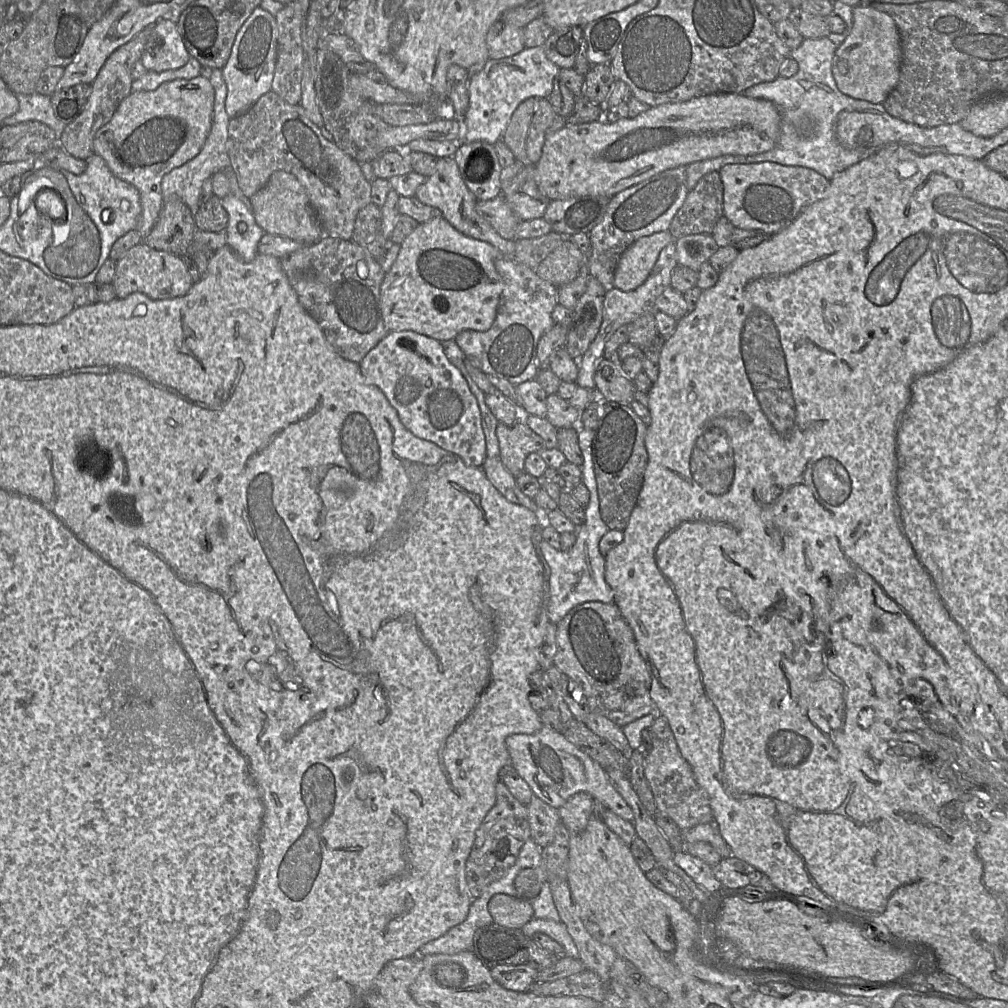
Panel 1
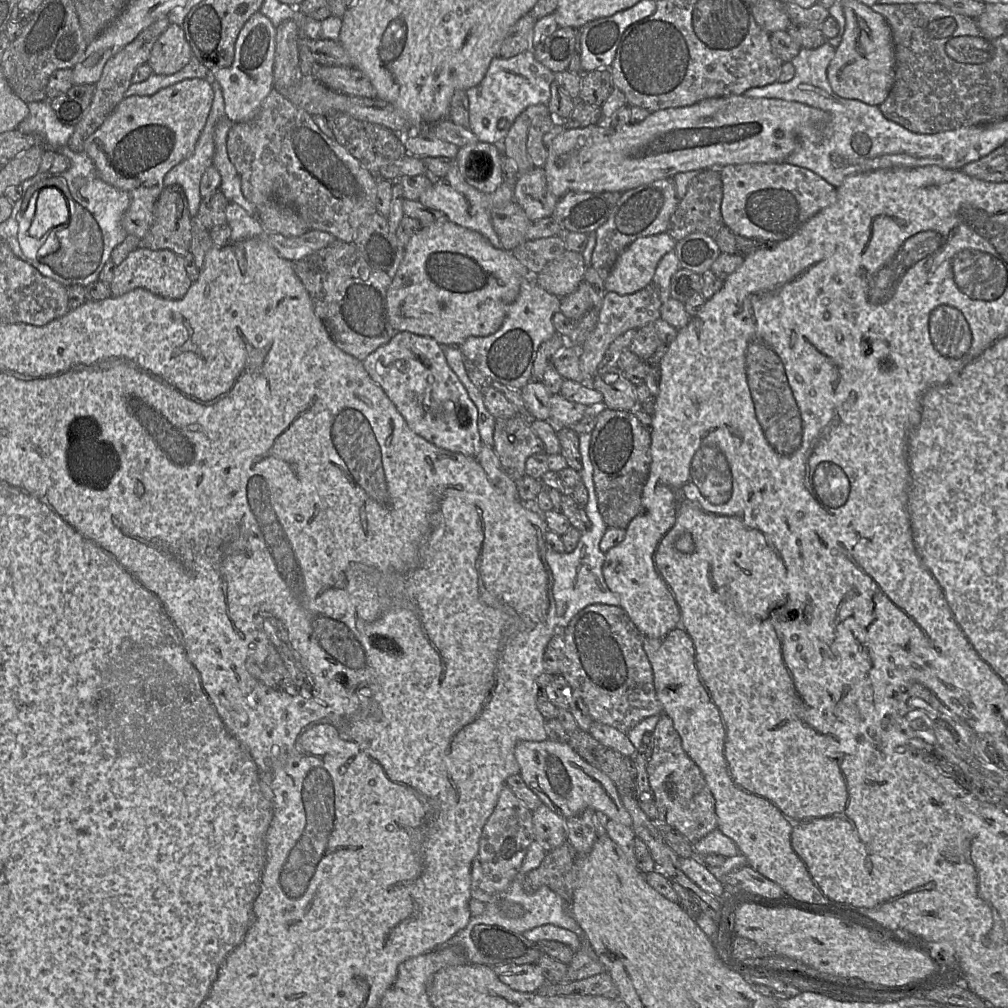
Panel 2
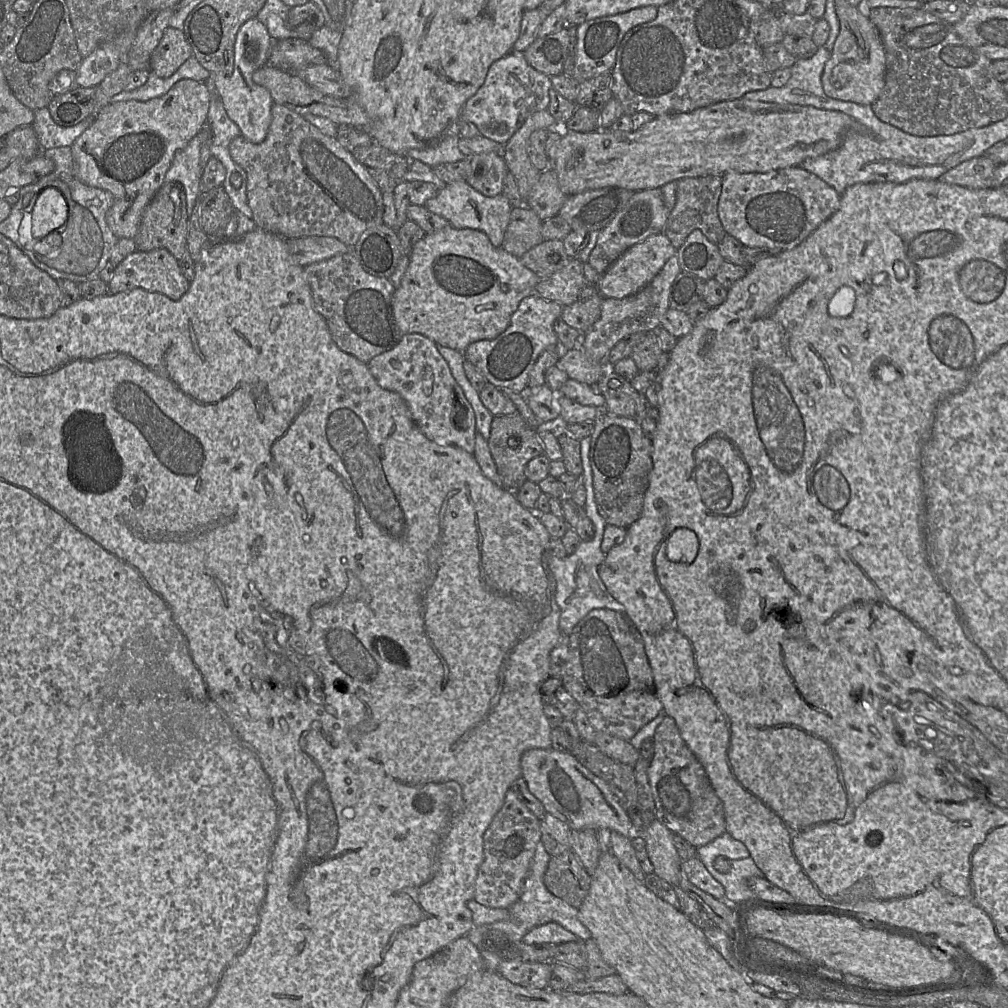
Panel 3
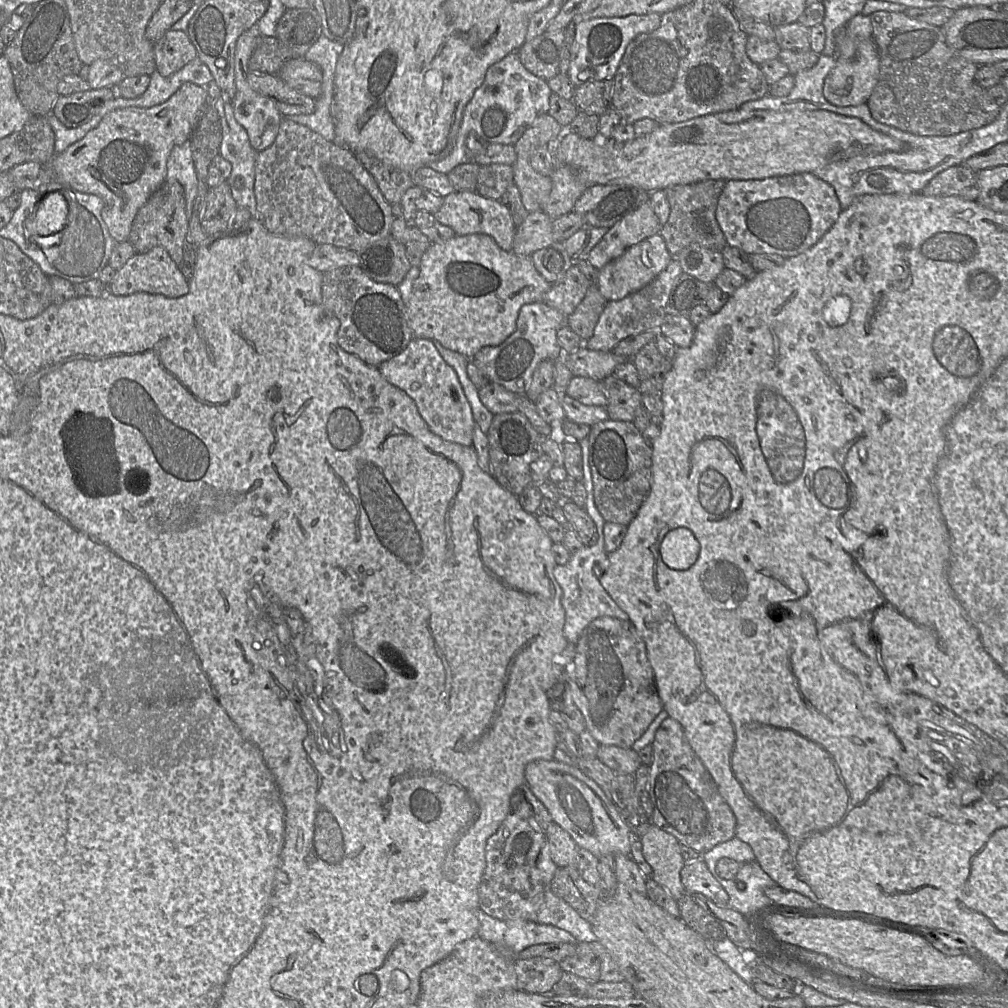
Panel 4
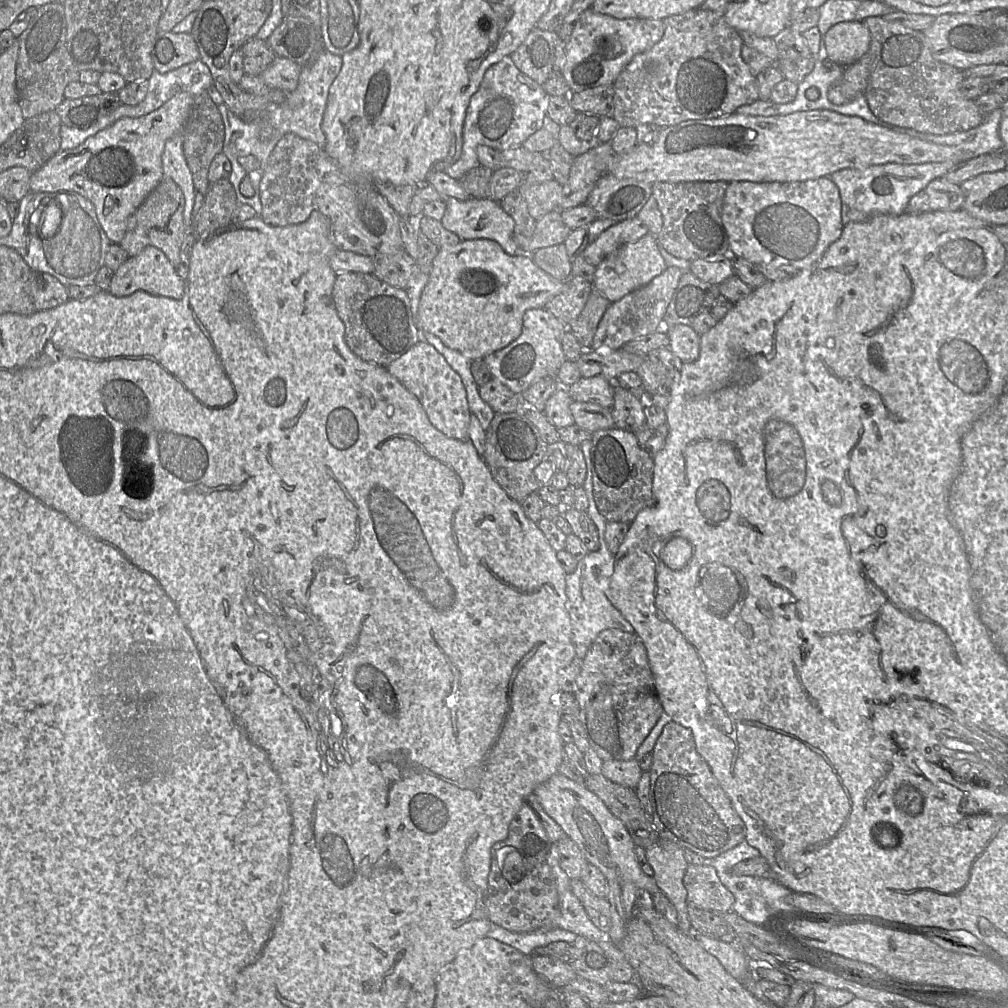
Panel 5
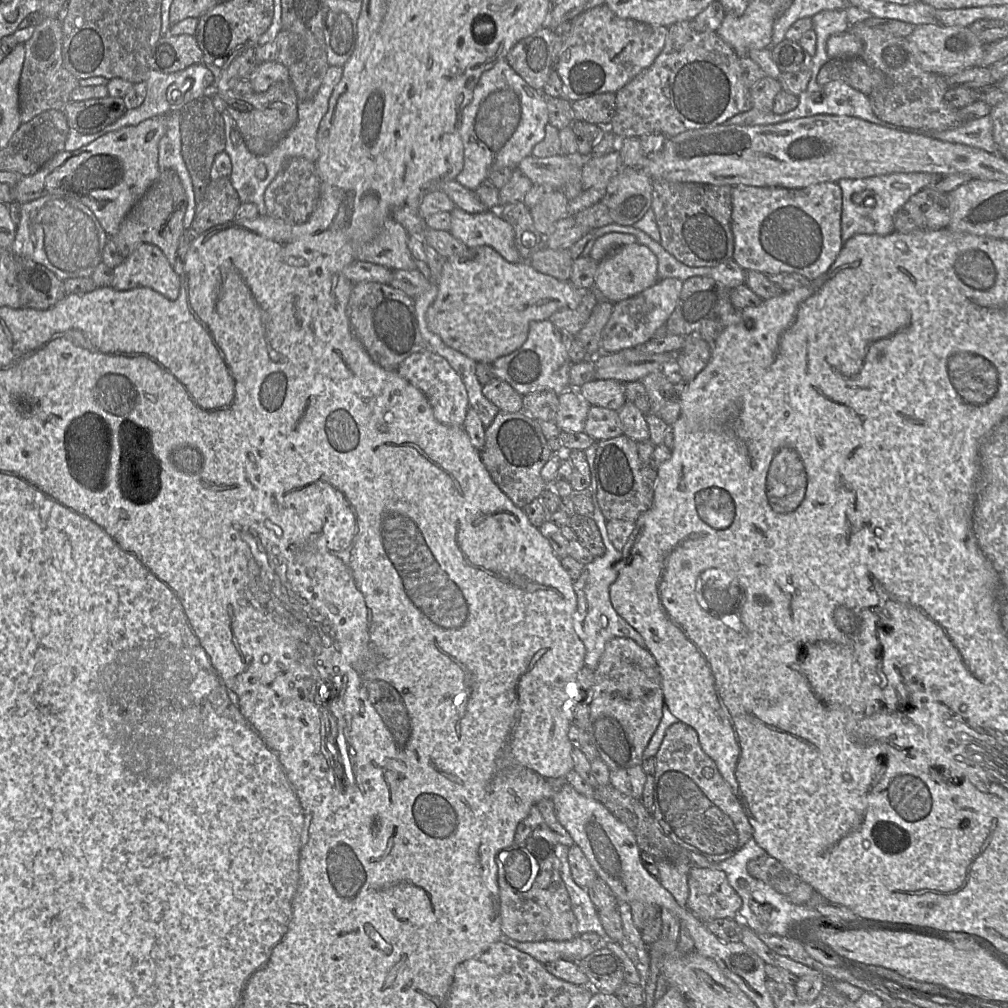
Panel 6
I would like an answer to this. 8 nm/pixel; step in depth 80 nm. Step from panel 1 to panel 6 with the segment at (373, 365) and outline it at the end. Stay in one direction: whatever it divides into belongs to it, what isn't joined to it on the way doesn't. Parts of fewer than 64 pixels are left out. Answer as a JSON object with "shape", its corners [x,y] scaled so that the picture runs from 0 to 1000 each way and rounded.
{"shape":[[[428,346],[410,350],[396,362],[394,370],[423,393],[432,415],[437,420],[459,424],[465,405],[463,387],[456,373],[439,353]]]}

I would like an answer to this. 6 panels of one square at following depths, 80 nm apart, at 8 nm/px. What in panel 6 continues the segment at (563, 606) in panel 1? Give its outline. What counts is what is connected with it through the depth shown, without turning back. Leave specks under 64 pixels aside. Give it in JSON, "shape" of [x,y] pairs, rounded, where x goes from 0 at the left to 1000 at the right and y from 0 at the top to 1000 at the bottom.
{"shape":[[[593,438],[579,446],[586,468],[586,479],[583,487],[581,488],[584,488],[587,494],[589,502],[587,513],[594,524],[598,539],[600,541],[600,549],[597,552],[589,553],[587,558],[579,561],[576,571],[568,578],[568,583],[572,591],[572,603],[568,610],[568,618],[573,632],[577,635],[581,643],[580,660],[588,666],[594,659],[594,655],[600,645],[601,638],[607,633],[625,633],[635,641],[642,643],[638,632],[612,608],[605,594],[605,581],[608,577],[610,577],[614,566],[618,563],[618,552],[617,547],[612,546],[603,533],[601,526],[602,516],[600,515],[592,497],[592,480],[589,464],[592,438]]]}

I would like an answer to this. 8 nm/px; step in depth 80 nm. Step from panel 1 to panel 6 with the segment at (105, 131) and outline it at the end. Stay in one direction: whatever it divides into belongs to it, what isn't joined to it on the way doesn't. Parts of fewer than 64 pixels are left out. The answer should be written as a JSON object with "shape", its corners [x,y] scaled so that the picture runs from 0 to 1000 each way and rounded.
{"shape":[[[166,114],[155,115],[135,125],[126,125],[106,132],[77,149],[62,150],[35,173],[21,176],[13,187],[13,198],[22,203],[45,194],[71,197],[86,204],[106,234],[111,235],[116,232],[126,211],[158,176],[157,145],[158,140],[165,132],[165,128]]]}

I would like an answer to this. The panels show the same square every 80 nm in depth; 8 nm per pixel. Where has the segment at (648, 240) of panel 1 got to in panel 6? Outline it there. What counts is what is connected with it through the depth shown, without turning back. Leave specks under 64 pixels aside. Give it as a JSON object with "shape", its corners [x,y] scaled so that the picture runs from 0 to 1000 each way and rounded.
{"shape":[[[622,242],[609,247],[593,261],[589,285],[606,301],[613,301],[646,285],[653,279],[653,258],[640,243]]]}

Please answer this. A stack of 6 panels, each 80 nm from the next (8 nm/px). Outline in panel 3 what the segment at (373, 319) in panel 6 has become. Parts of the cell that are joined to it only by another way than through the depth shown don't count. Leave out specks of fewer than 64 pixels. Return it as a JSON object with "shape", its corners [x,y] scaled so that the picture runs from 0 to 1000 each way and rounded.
{"shape":[[[349,249],[302,265],[312,307],[323,318],[328,334],[341,349],[360,360],[390,346],[400,334],[389,306],[392,289],[386,276],[363,270]]]}

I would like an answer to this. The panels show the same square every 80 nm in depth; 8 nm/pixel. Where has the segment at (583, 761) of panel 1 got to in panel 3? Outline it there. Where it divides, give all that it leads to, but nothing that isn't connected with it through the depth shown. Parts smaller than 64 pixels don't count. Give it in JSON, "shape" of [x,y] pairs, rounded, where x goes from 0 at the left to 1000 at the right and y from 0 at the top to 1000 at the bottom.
{"shape":[[[549,742],[523,744],[517,750],[517,764],[525,785],[537,795],[544,807],[561,815],[566,823],[602,821],[621,830],[629,826],[625,812],[602,777],[575,758],[566,747],[556,746]]]}

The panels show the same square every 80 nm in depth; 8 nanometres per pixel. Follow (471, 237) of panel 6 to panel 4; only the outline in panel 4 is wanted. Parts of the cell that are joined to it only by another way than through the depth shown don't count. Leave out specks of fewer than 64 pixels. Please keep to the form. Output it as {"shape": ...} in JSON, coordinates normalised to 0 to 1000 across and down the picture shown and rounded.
{"shape":[[[451,189],[439,195],[436,209],[430,212],[439,223],[445,224],[452,233],[482,232],[501,249],[508,249],[512,225],[505,207],[496,199],[482,196],[473,189]]]}

